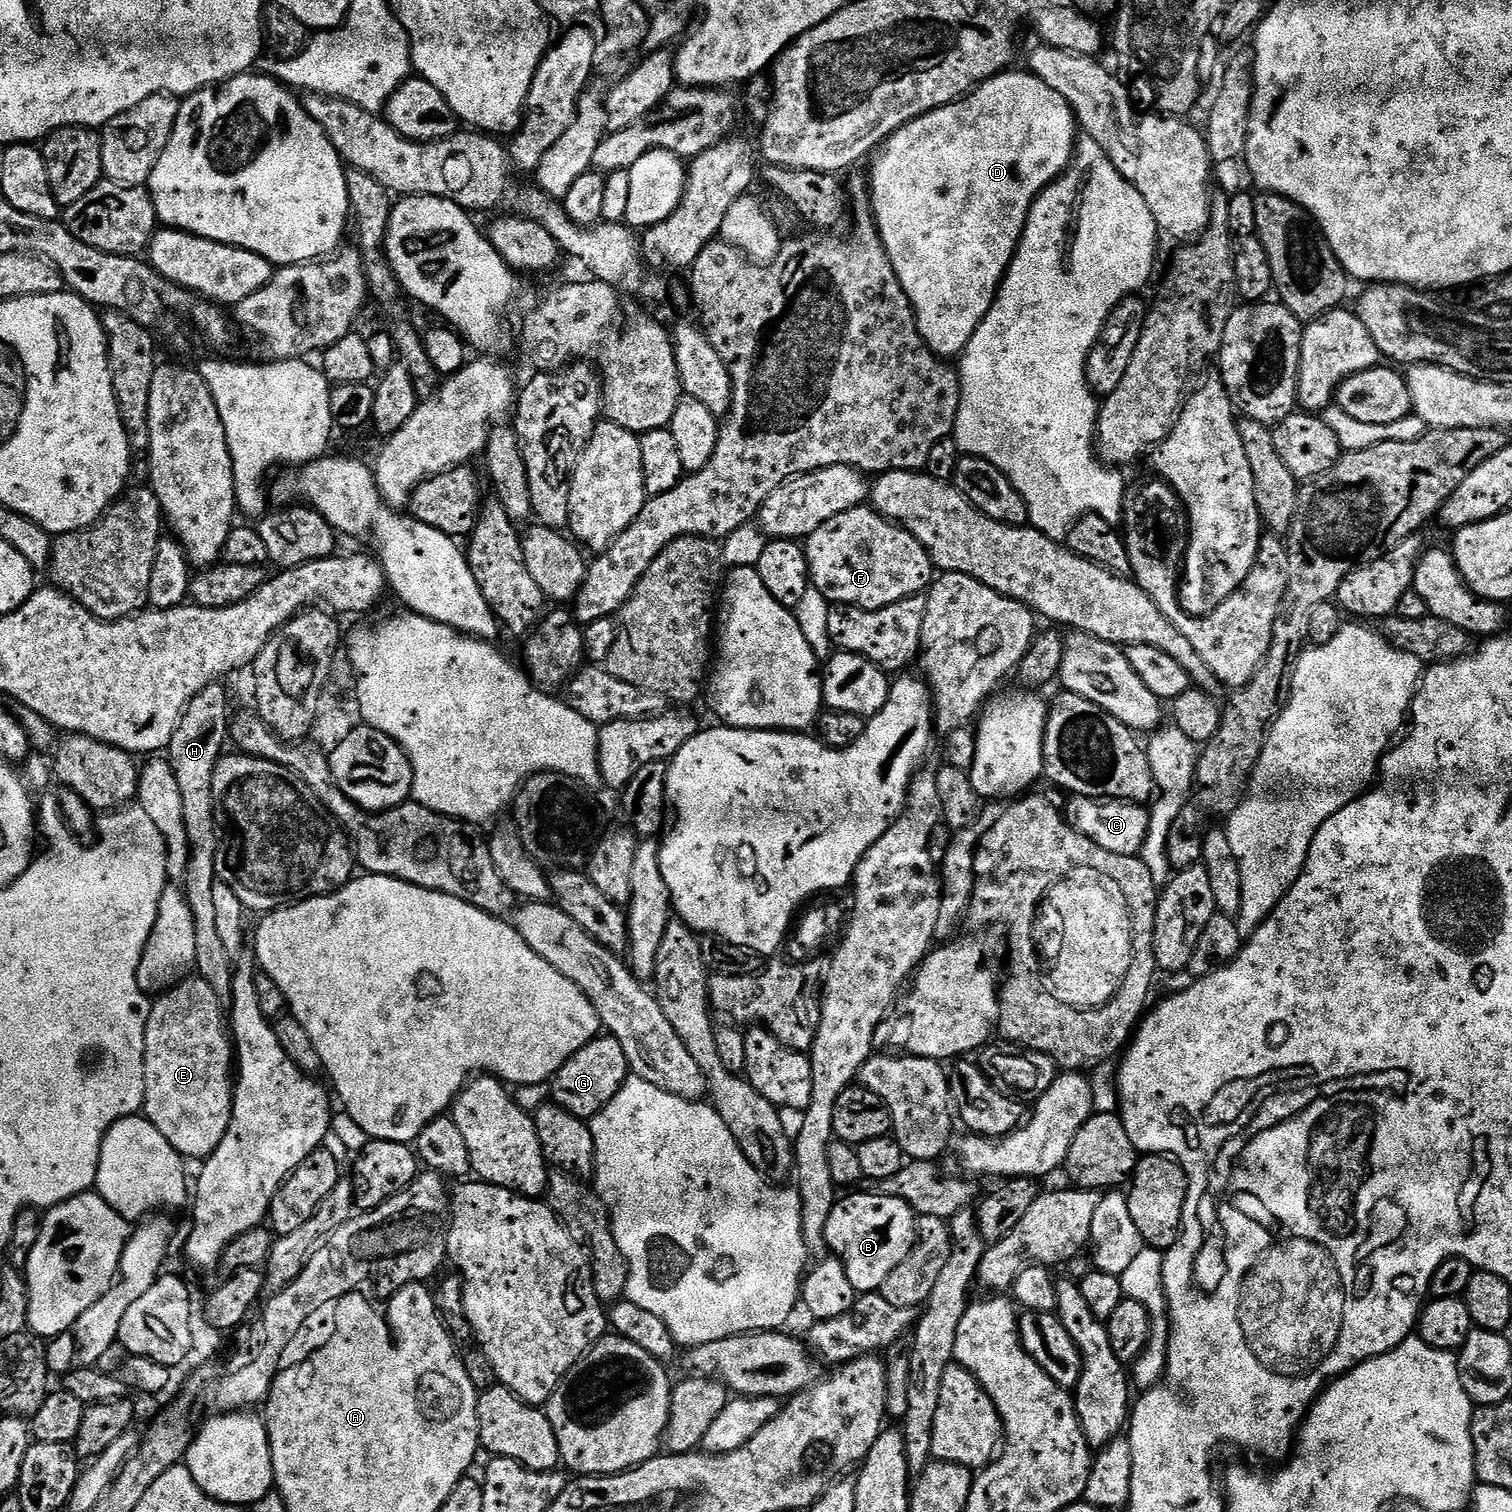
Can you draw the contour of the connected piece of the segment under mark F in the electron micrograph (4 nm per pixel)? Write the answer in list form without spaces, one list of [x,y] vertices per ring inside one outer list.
[[[871,506],[851,508],[818,526],[806,538],[811,587],[816,588],[832,604],[852,604],[856,608],[885,608],[908,596],[919,596],[934,579],[934,565],[928,552],[899,524],[893,524]]]

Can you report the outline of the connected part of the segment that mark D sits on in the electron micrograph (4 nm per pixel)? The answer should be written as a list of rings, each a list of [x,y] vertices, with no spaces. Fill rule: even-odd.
[[[1012,71],[1000,72],[973,88],[967,96],[961,96],[953,104],[935,108],[933,112],[927,112],[925,116],[919,116],[917,120],[903,124],[894,135],[888,137],[882,151],[875,157],[876,165],[872,168],[870,207],[876,221],[876,228],[880,232],[886,254],[894,266],[894,274],[898,274],[898,282],[902,282],[902,290],[906,290],[906,298],[910,298],[918,330],[935,356],[941,358],[959,357],[964,347],[970,342],[970,338],[974,338],[974,330],[978,330],[978,326],[986,318],[996,292],[1004,281],[1006,270],[1014,258],[1016,247],[1020,245],[1032,203],[1059,176],[1063,176],[1069,164],[1072,163],[1078,147],[1076,115],[1073,114],[1072,107],[1068,105],[1066,98],[1062,98],[1058,90],[1050,90],[1050,86],[1046,86],[1046,82],[1042,82],[1042,78],[1038,78],[1033,72]]]

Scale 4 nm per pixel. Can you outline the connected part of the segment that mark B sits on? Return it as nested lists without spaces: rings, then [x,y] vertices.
[[[879,1191],[841,1195],[826,1218],[823,1243],[835,1259],[844,1263],[850,1286],[858,1294],[879,1292],[890,1270],[902,1262],[912,1249],[918,1235],[918,1214],[902,1198],[881,1196]]]

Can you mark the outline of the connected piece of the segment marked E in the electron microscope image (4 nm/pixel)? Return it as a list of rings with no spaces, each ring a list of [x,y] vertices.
[[[191,976],[157,997],[147,1019],[143,1115],[151,1124],[158,1126],[162,1138],[166,1138],[176,1152],[185,1158],[193,1156],[197,1162],[212,1155],[212,1151],[222,1142],[232,1117],[234,1046],[222,1011],[223,1005],[214,988],[205,979]]]

